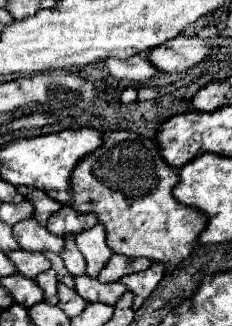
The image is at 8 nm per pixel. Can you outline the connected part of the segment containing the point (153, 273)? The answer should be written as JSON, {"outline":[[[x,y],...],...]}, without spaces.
{"outline":[[[153,262],[151,268],[137,274],[127,274],[121,278],[121,282],[135,294],[133,310],[137,310],[145,302],[145,298],[149,298],[149,294],[157,288],[159,280],[163,278],[163,272],[165,272],[165,266],[159,262]]]}

